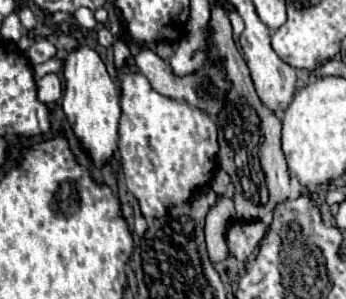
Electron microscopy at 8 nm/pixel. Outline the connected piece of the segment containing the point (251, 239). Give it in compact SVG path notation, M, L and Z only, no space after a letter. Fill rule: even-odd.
M253 221L253 223L235 223L229 233L229 249L235 259L245 261L259 245L261 237L265 233L265 223L263 221Z

